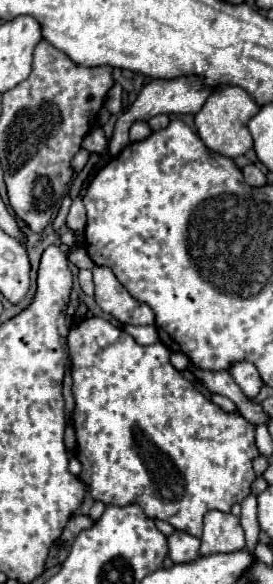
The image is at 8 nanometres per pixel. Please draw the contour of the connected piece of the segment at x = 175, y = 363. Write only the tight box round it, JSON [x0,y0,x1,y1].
[170,352,190,372]

